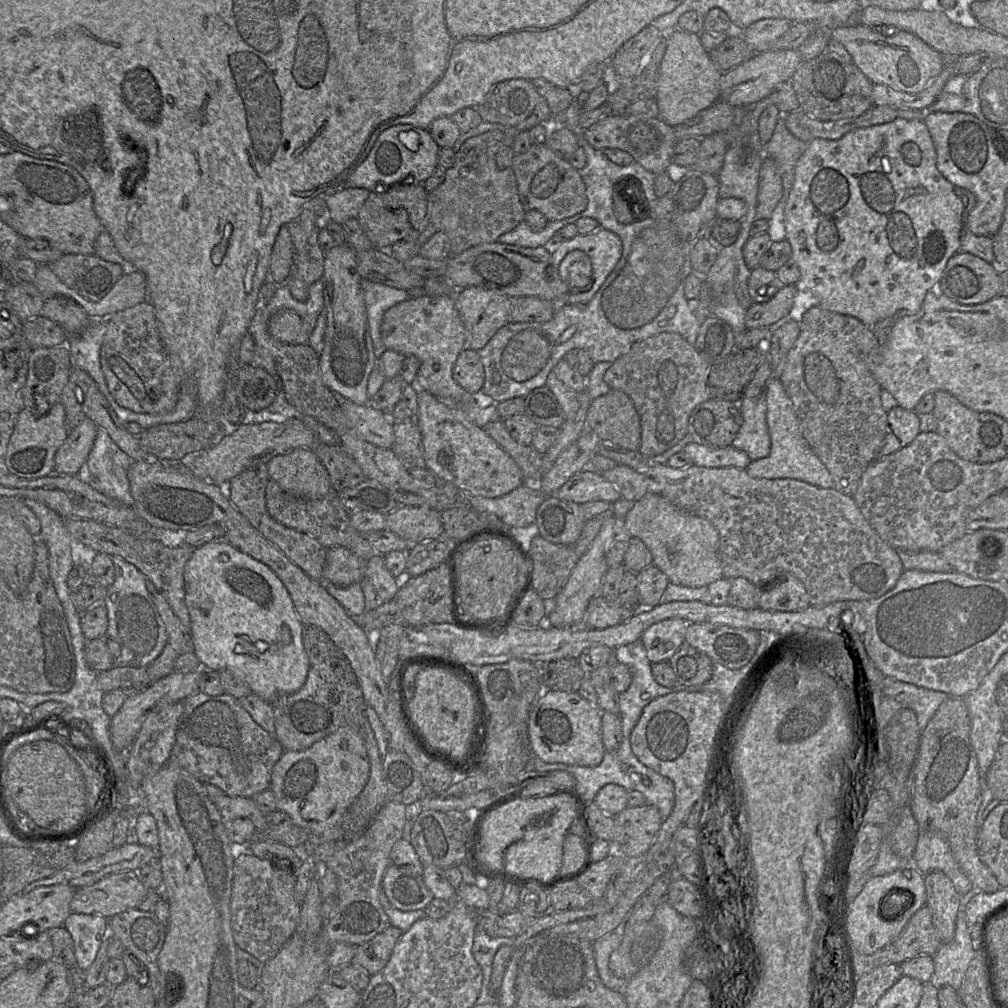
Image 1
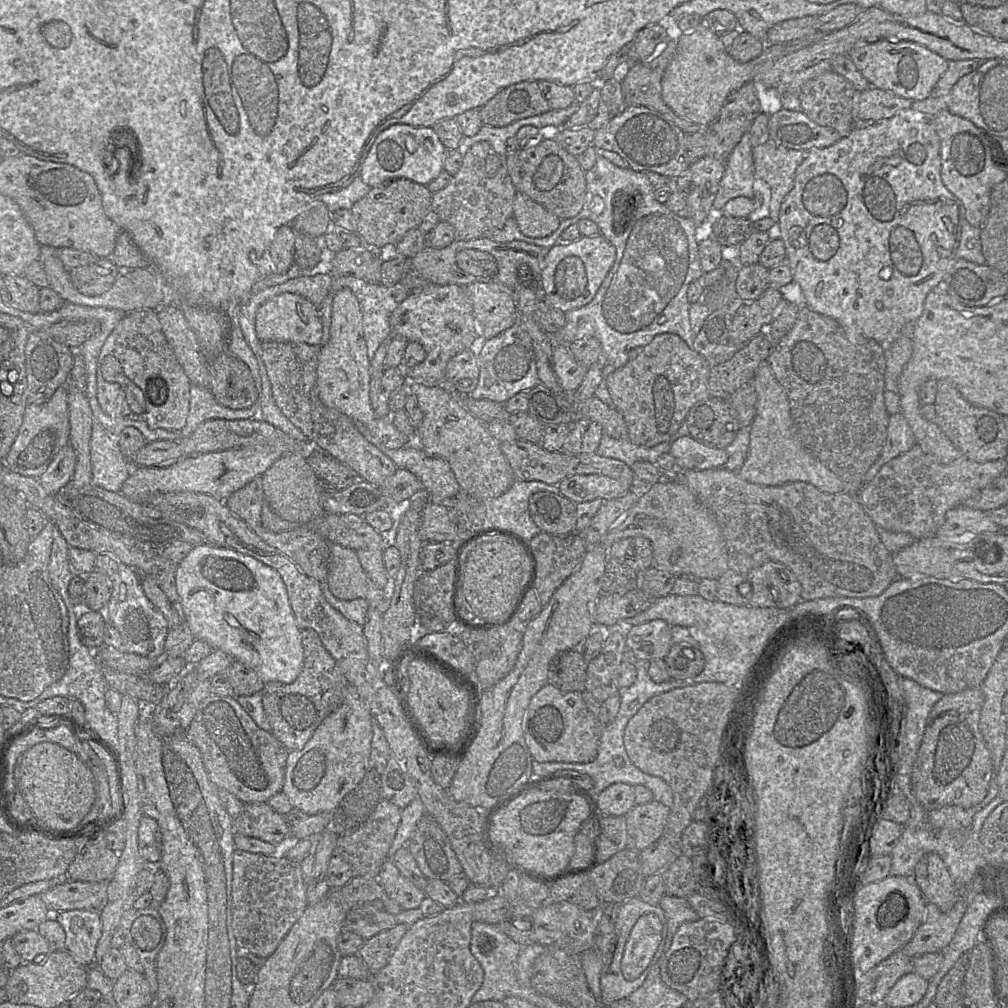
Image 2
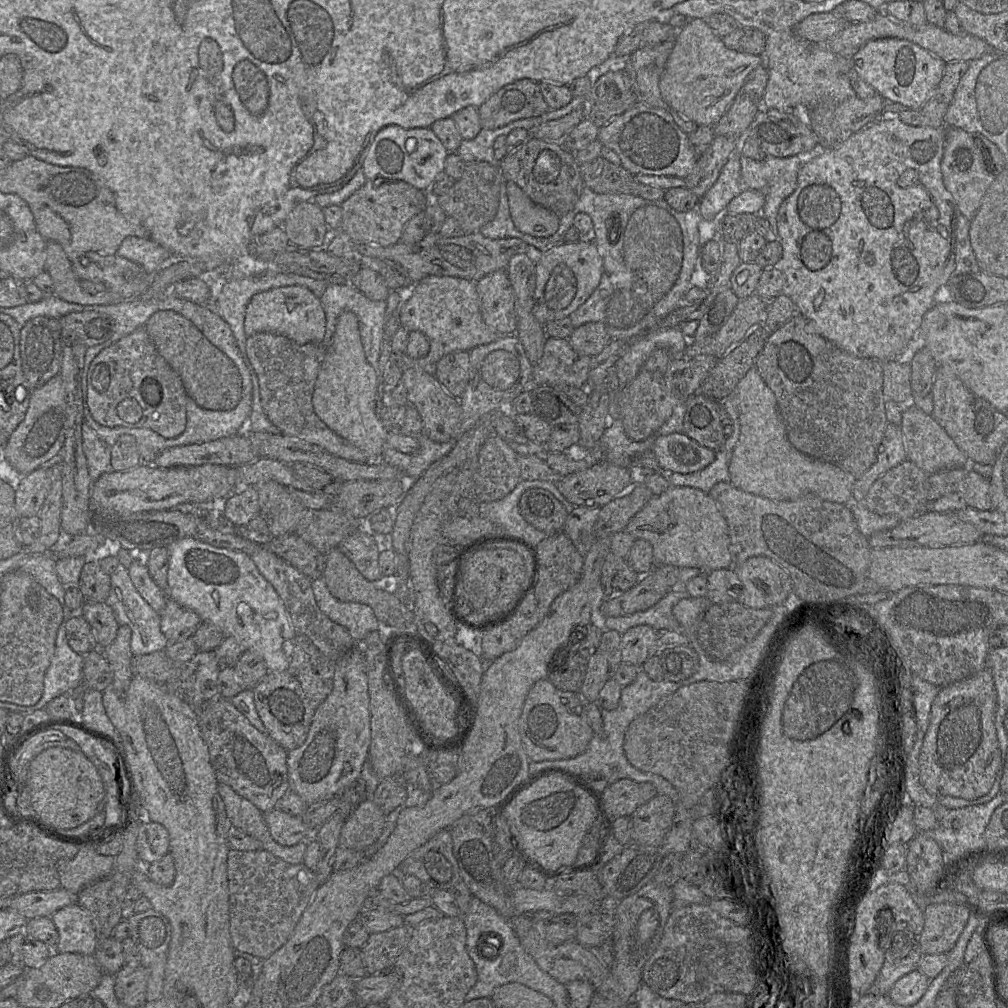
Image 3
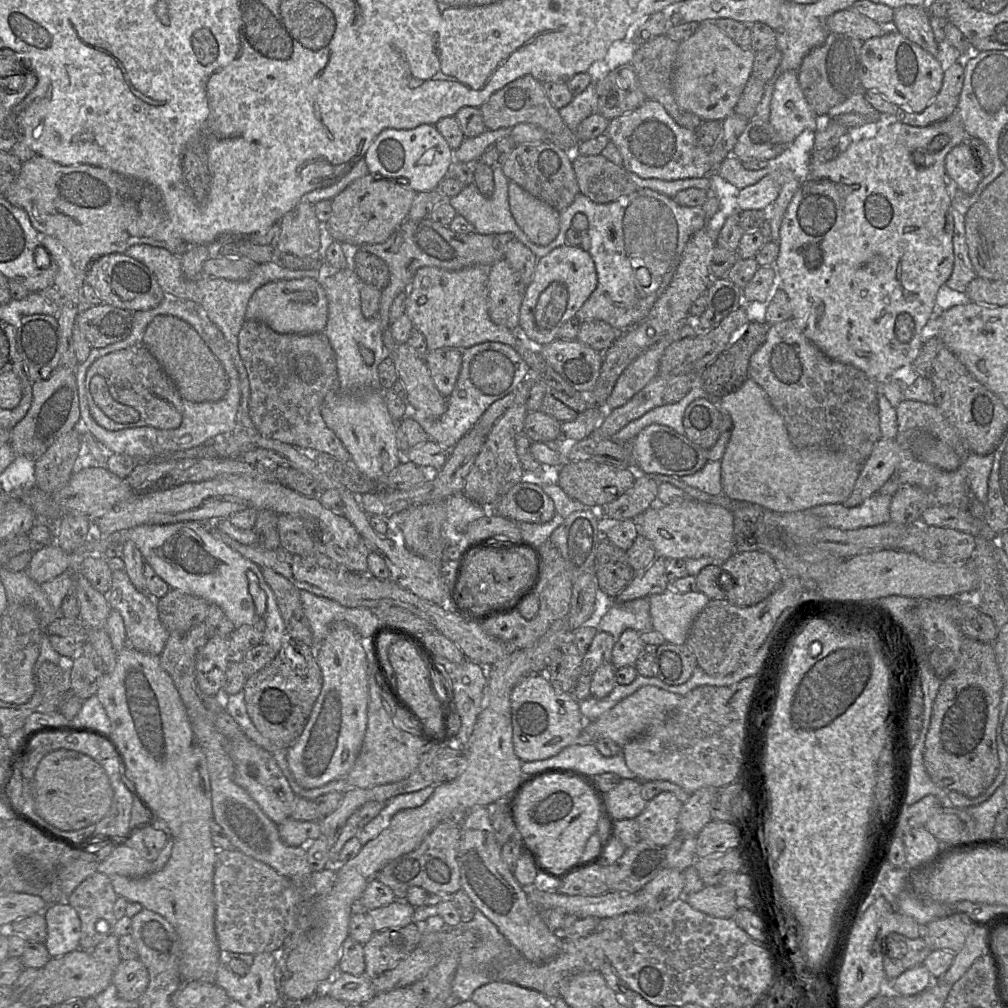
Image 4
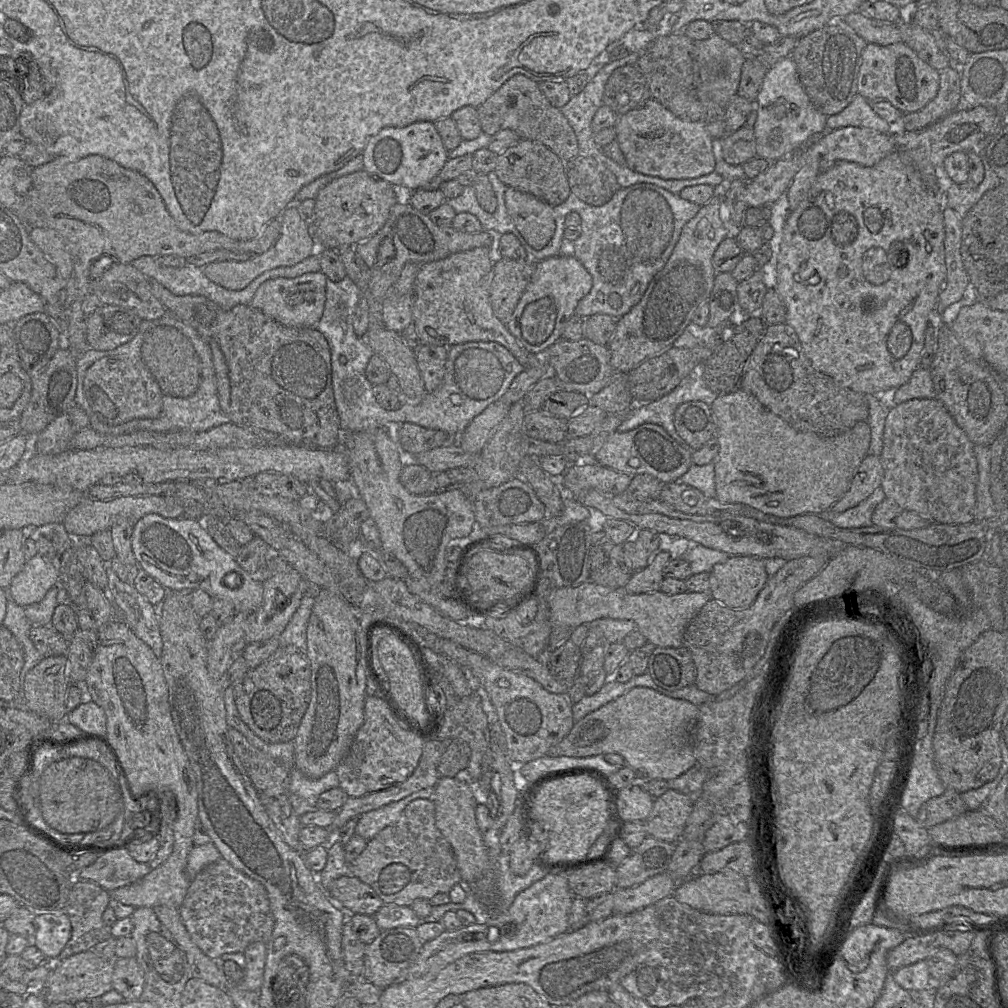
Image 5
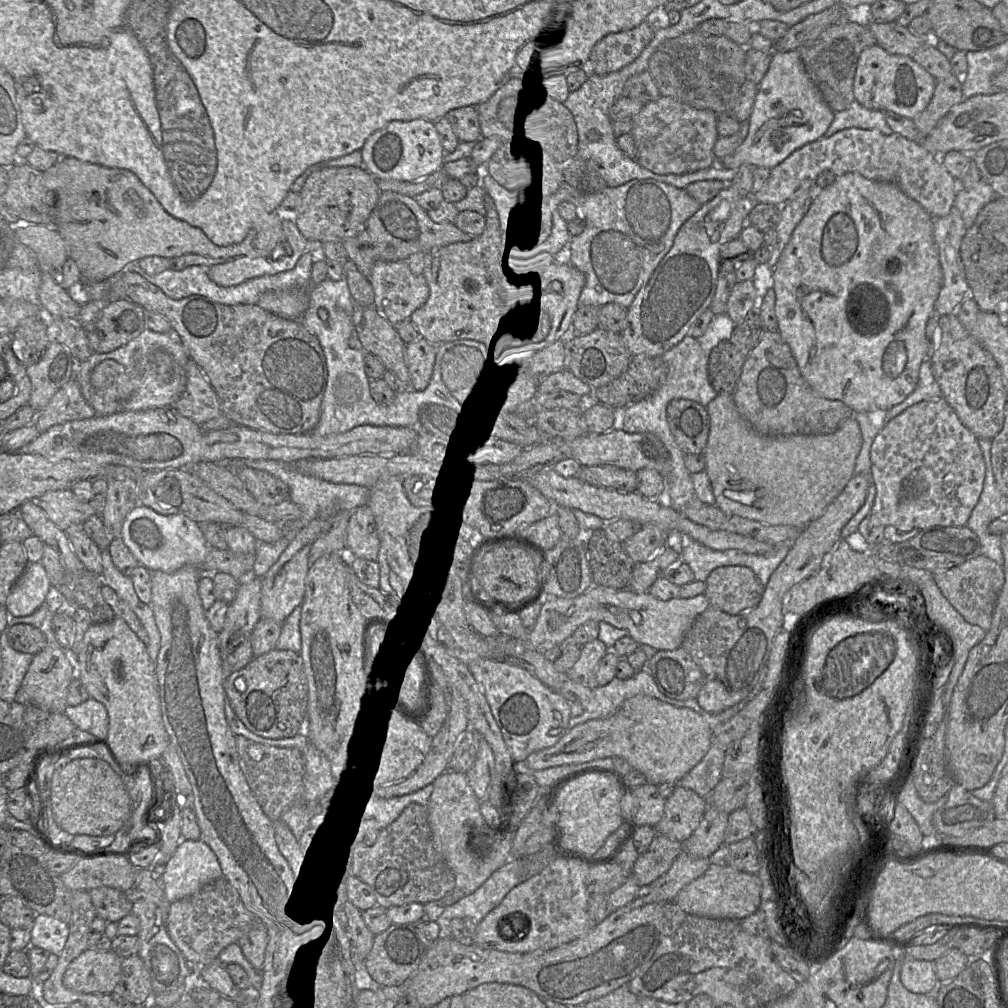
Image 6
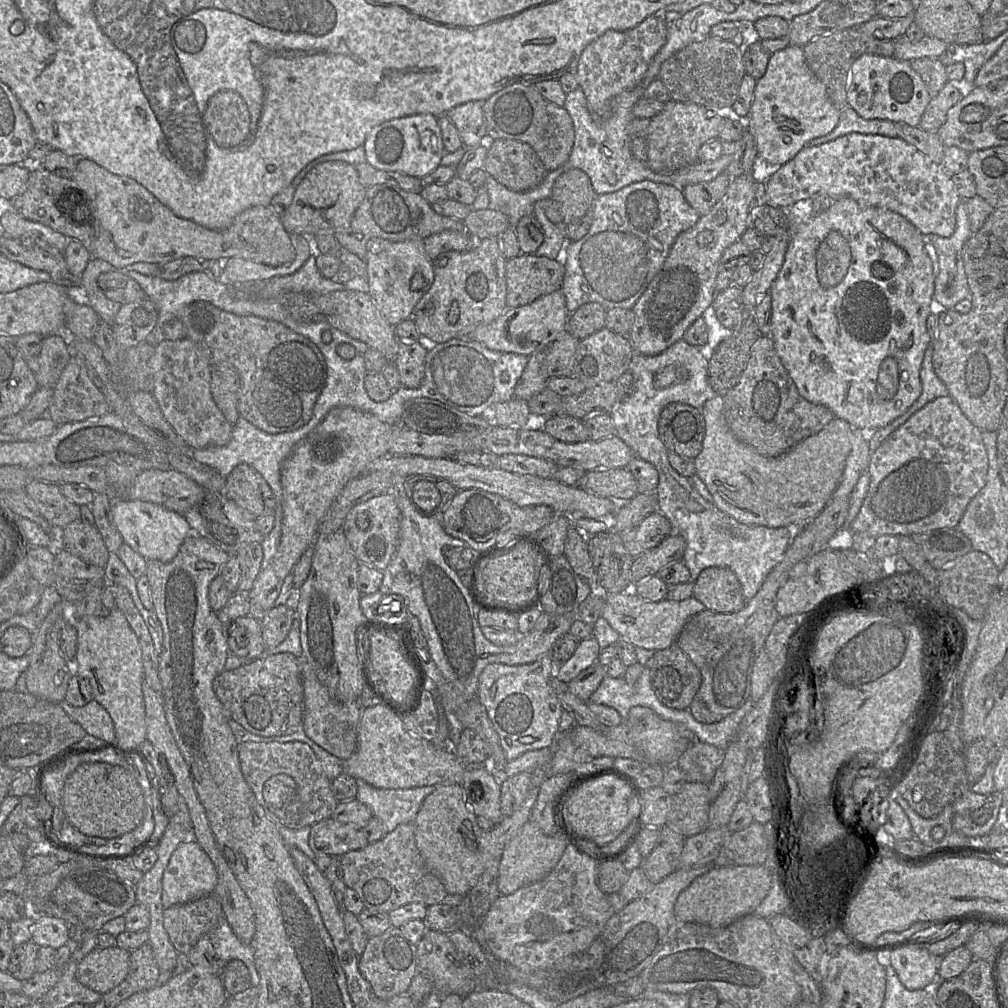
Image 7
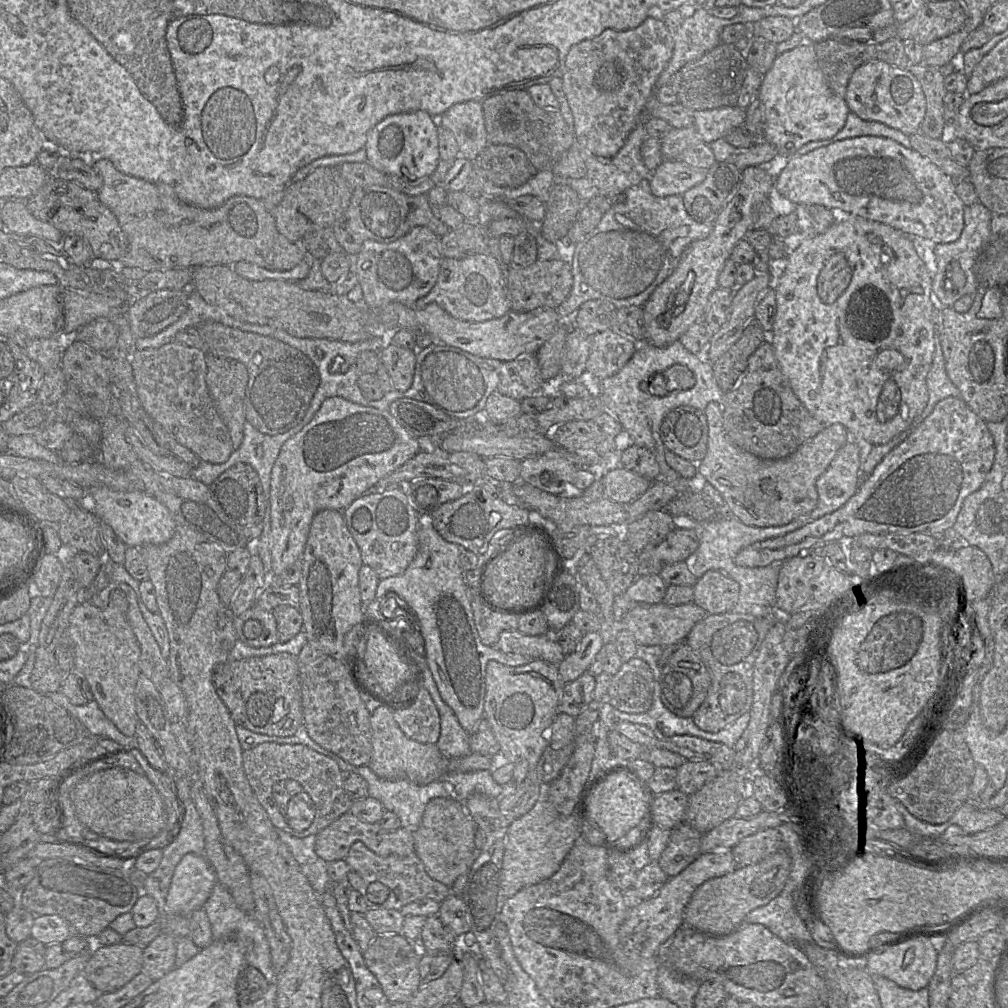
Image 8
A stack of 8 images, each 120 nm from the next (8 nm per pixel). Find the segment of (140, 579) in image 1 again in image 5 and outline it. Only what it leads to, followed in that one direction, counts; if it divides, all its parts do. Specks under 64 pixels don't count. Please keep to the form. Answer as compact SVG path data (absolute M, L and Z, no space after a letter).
M106 560L103 564L108 579L106 592L121 610L123 621L160 658L163 643L158 608L139 593L133 584L122 581L112 570L111 561Z

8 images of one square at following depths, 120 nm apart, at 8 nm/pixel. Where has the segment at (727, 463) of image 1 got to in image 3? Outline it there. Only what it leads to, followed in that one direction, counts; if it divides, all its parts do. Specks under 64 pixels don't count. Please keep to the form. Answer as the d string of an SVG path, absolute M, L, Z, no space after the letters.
M683 433L656 435L651 451L665 471L688 474L710 465L716 452L701 446Z

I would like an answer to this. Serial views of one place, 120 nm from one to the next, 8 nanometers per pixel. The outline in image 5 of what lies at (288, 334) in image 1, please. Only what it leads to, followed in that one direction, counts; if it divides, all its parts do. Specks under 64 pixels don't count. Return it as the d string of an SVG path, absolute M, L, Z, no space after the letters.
M321 271L305 273L296 278L271 279L258 288L250 305L284 326L313 328L323 315L326 280L327 277Z

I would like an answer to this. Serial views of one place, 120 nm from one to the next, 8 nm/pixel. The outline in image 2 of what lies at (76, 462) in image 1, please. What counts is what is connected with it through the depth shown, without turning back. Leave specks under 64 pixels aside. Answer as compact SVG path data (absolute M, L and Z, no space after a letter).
M68 444L58 452L38 480L49 494L57 495L72 479L75 465L76 453Z

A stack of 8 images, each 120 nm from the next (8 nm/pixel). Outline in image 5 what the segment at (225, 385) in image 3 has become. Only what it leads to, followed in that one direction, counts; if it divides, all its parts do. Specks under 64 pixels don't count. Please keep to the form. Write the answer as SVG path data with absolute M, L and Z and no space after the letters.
M173 327L148 330L142 342L141 359L155 378L164 395L187 398L199 385L199 359L187 337Z

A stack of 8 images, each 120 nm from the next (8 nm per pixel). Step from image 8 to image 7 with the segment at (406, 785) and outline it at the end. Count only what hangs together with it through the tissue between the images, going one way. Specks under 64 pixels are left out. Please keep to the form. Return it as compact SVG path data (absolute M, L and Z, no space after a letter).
M356 779L356 783L356 799L369 808L372 817L381 821L384 835L392 832L399 824L413 823L424 799L436 787L377 789L362 779Z

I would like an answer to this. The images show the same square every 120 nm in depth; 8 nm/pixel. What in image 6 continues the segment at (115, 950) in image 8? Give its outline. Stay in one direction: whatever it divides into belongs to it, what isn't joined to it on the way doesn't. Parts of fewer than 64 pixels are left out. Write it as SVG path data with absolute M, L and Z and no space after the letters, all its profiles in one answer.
M88 948L69 964L63 984L81 993L112 994L121 978L122 960L112 950Z

